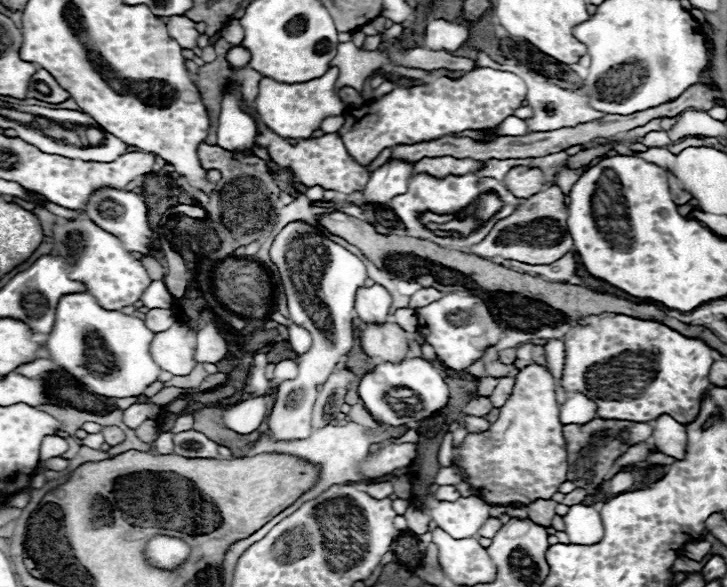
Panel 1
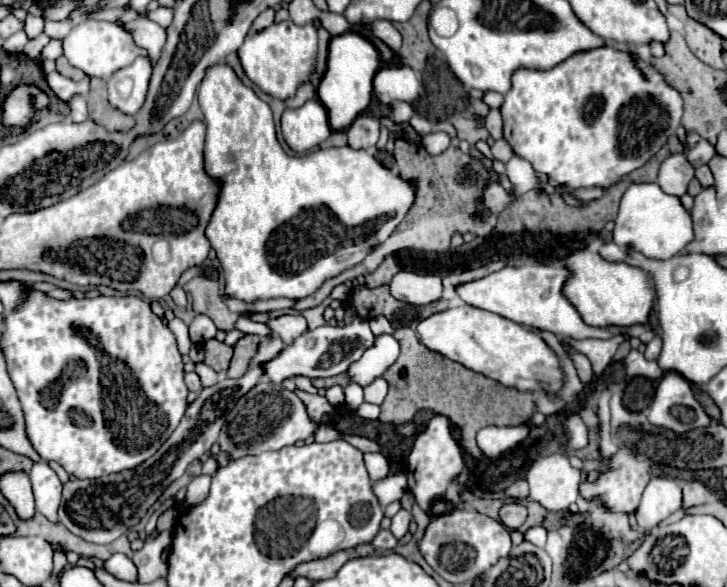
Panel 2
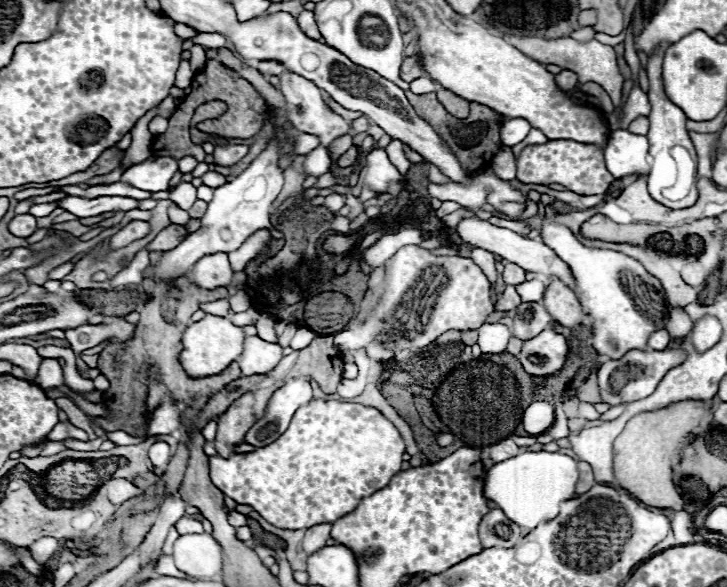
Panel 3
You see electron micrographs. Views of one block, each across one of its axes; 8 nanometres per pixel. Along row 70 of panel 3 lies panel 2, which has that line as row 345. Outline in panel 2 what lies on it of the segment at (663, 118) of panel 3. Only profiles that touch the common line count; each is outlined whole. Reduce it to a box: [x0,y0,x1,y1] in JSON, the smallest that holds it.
[644,336,662,360]

